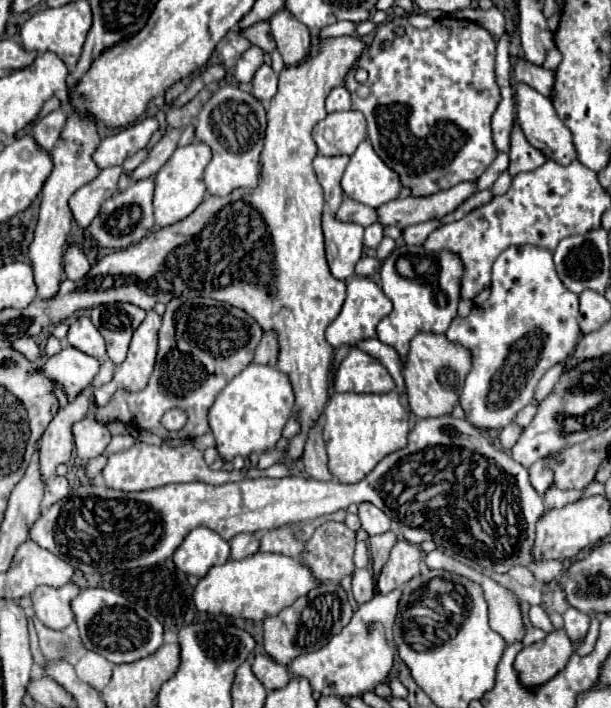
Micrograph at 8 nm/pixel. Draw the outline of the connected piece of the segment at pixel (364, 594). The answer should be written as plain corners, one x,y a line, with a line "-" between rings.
354,570
354,576
352,576
352,594
356,598
358,604
366,604
368,600
372,600
372,596
376,594
374,592
374,578
372,578
372,572
370,570

